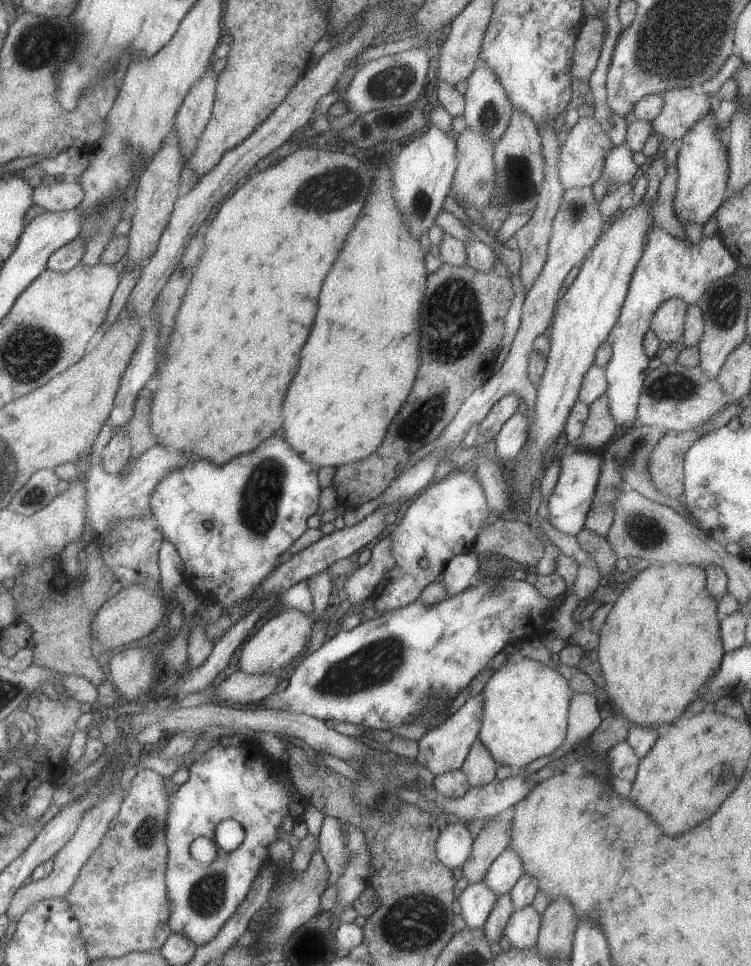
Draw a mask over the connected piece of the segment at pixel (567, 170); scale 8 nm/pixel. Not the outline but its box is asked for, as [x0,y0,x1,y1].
[558,116,614,188]

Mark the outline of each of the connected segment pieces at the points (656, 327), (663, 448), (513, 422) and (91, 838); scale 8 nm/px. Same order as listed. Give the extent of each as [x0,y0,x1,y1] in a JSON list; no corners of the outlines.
[[651,298,688,343],[648,431,702,498],[495,411,529,462],[7,781,122,922]]

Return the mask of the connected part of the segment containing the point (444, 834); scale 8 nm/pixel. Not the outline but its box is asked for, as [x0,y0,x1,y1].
[436,821,473,868]

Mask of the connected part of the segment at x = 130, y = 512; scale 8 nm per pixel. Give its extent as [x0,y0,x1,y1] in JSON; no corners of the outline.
[85,417,198,537]

